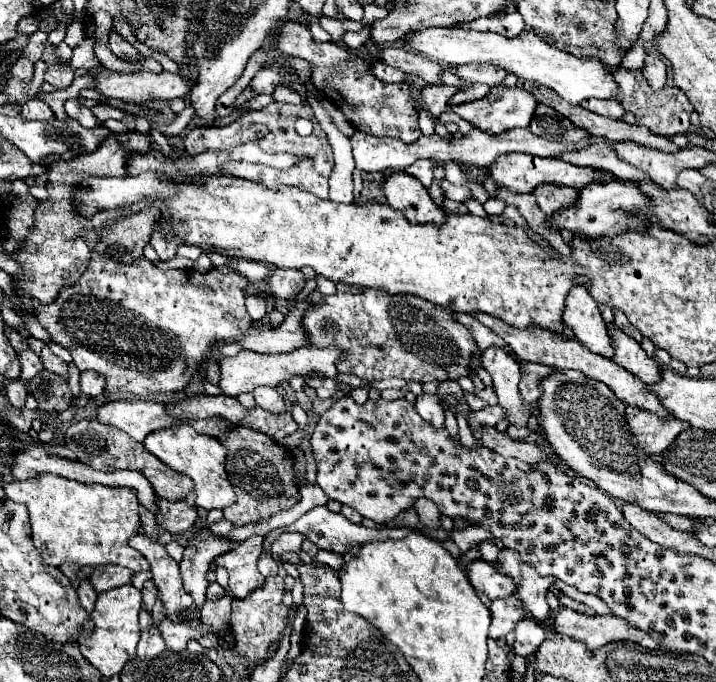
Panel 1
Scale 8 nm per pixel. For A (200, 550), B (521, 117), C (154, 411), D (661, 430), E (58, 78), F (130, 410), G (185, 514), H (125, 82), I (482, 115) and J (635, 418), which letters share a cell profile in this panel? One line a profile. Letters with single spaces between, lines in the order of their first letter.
A
B I
C F
D J
E
G
H

